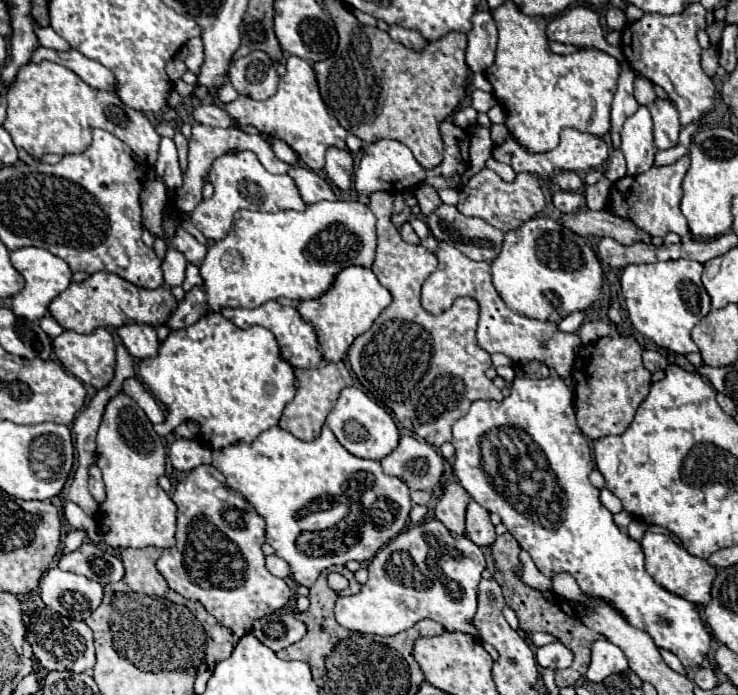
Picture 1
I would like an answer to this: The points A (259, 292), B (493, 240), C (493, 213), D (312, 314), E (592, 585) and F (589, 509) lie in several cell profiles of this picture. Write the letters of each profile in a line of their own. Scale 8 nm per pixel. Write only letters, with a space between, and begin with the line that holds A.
A
B
C
D
E F

